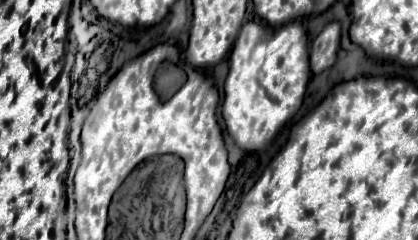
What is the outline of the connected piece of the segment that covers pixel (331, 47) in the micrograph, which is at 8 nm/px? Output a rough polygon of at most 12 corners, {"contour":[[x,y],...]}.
{"contour":[[329,22],[311,42],[311,70],[335,64],[339,22]]}

